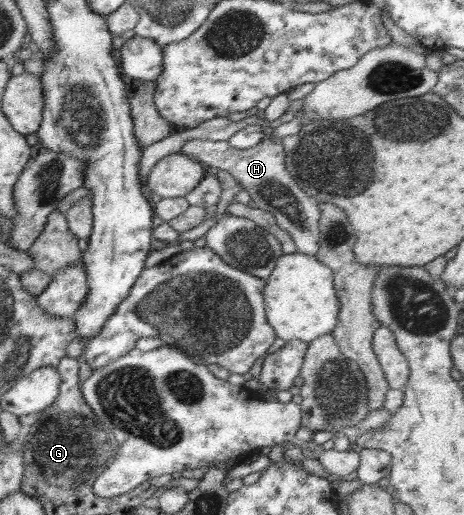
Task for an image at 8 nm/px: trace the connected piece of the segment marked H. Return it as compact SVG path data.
M280 138L263 139L256 147L246 150L232 147L229 141L193 139L186 141L179 152L196 159L205 167L218 167L228 171L244 190L248 191L254 206L272 213L276 223L288 231L298 252L316 257L320 237L318 220L321 216L318 202L306 195L288 173L285 166L285 149Z

